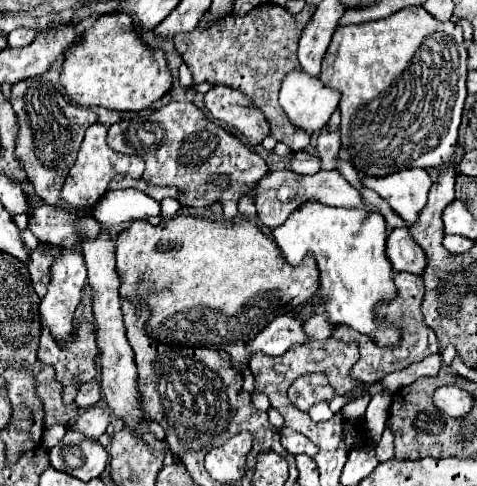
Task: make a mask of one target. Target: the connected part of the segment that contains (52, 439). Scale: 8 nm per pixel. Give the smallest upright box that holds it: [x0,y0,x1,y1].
[43,425,65,447]

